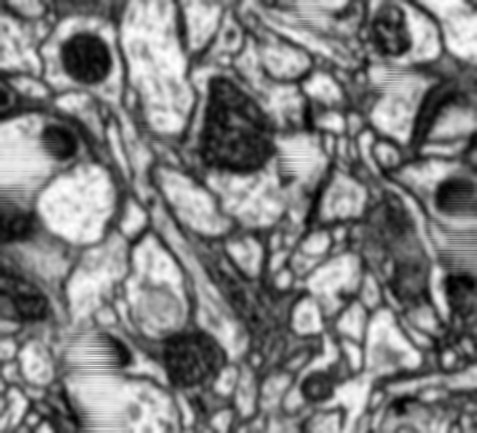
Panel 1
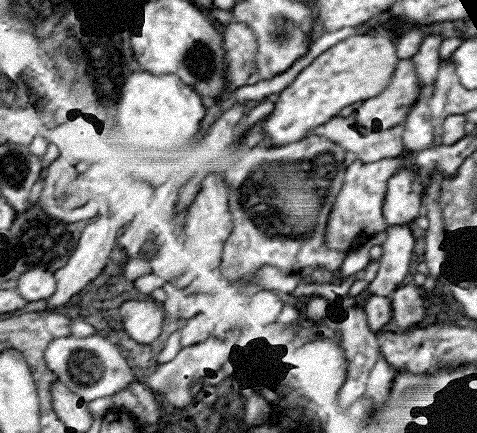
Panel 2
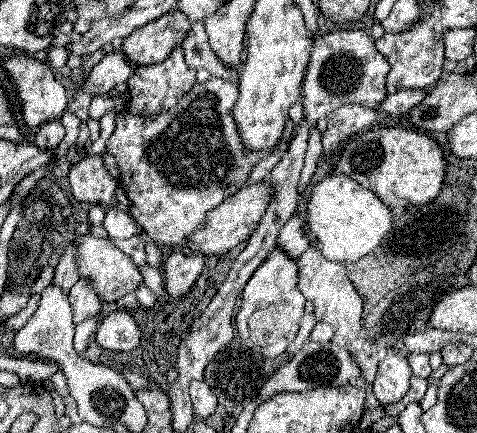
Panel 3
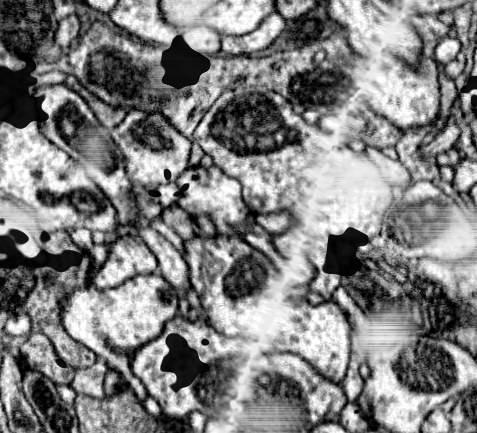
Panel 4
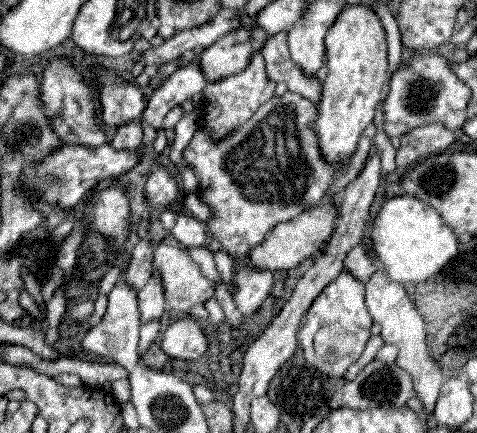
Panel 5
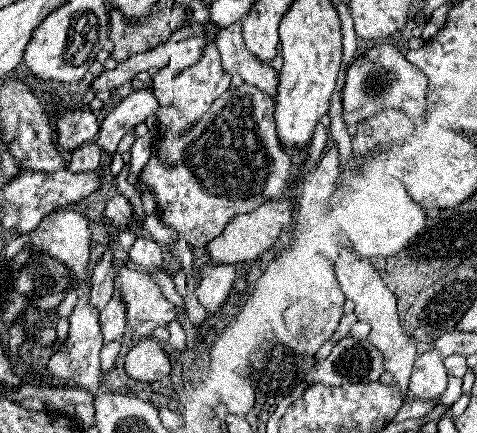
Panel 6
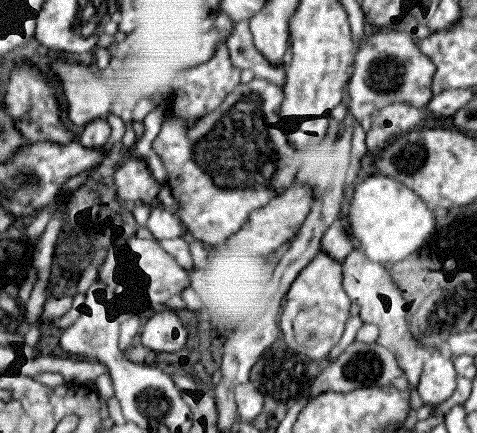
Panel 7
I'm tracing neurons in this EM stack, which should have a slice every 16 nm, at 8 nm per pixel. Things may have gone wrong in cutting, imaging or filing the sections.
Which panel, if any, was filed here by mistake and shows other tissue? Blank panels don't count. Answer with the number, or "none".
4

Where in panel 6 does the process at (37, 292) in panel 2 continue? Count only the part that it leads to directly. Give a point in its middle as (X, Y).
(238, 394)

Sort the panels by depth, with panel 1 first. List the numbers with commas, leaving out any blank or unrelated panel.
1, 3, 7, 5, 6, 2

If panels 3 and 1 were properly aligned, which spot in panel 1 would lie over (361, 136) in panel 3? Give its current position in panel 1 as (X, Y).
(66, 121)

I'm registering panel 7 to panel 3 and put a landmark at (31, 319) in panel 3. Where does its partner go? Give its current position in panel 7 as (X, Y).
(76, 320)

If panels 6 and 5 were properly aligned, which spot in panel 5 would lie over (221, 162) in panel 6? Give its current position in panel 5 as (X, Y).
(263, 169)

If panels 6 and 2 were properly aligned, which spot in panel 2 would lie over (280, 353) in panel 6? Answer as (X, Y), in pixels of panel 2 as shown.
(54, 227)

